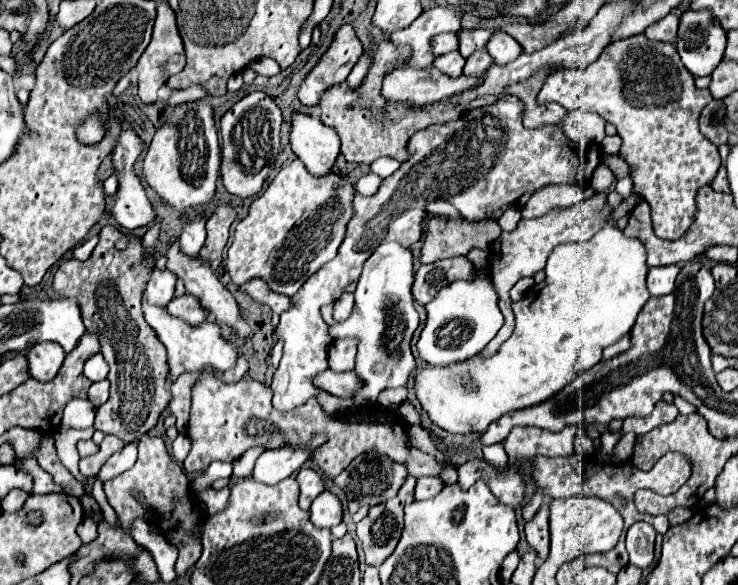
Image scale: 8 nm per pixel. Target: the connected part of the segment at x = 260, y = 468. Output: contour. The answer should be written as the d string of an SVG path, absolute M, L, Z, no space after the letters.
M314 436L312 444L298 450L298 448L278 448L278 450L264 450L254 466L254 474L252 478L256 482L262 484L278 484L280 480L292 476L296 470L300 470L304 466L304 462L308 460L310 452L314 448L318 448L322 442L326 440L326 436Z

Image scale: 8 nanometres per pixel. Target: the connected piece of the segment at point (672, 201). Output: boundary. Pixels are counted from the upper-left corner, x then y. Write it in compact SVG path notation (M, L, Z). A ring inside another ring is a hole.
M644 34L616 40L614 44L606 46L600 58L590 64L588 68L572 68L548 76L540 94L540 102L558 102L568 110L582 110L582 112L598 112L610 124L614 124L622 136L620 156L624 156L632 164L632 180L634 190L640 192L652 208L652 224L658 238L674 240L688 232L698 206L696 194L700 188L710 186L716 178L720 168L720 154L714 144L710 144L702 132L698 130L698 118L704 106L712 100L708 90L698 90L694 84L692 74L684 68L680 54L674 44L652 42Z

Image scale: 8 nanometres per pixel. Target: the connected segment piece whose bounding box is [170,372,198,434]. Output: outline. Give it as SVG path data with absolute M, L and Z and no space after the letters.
M188 372L172 384L170 410L176 416L176 428L180 434L186 432L188 412L190 412L190 404L192 404L192 388L194 388L196 380L198 380L198 372Z

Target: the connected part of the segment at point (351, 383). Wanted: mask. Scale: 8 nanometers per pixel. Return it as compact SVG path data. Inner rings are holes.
M332 370L320 374L316 378L316 386L328 390L328 392L334 392L334 396L340 396L340 398L354 398L354 394L364 386L362 380L358 378L358 374L354 370L350 372L344 372L344 374L336 374Z

